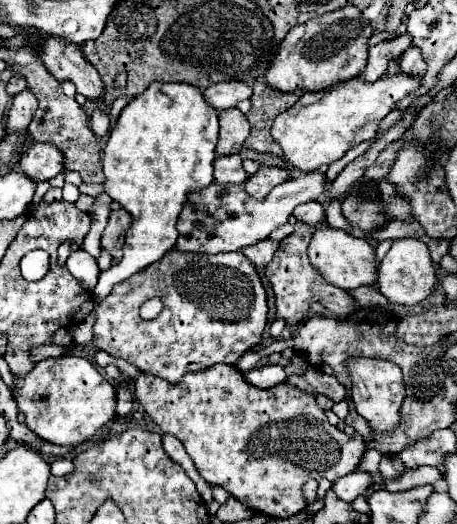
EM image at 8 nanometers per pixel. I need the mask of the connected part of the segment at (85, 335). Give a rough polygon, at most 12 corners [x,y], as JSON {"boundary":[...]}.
{"boundary":[[96,312],[72,330],[76,344],[88,344],[92,340],[92,326]]}

